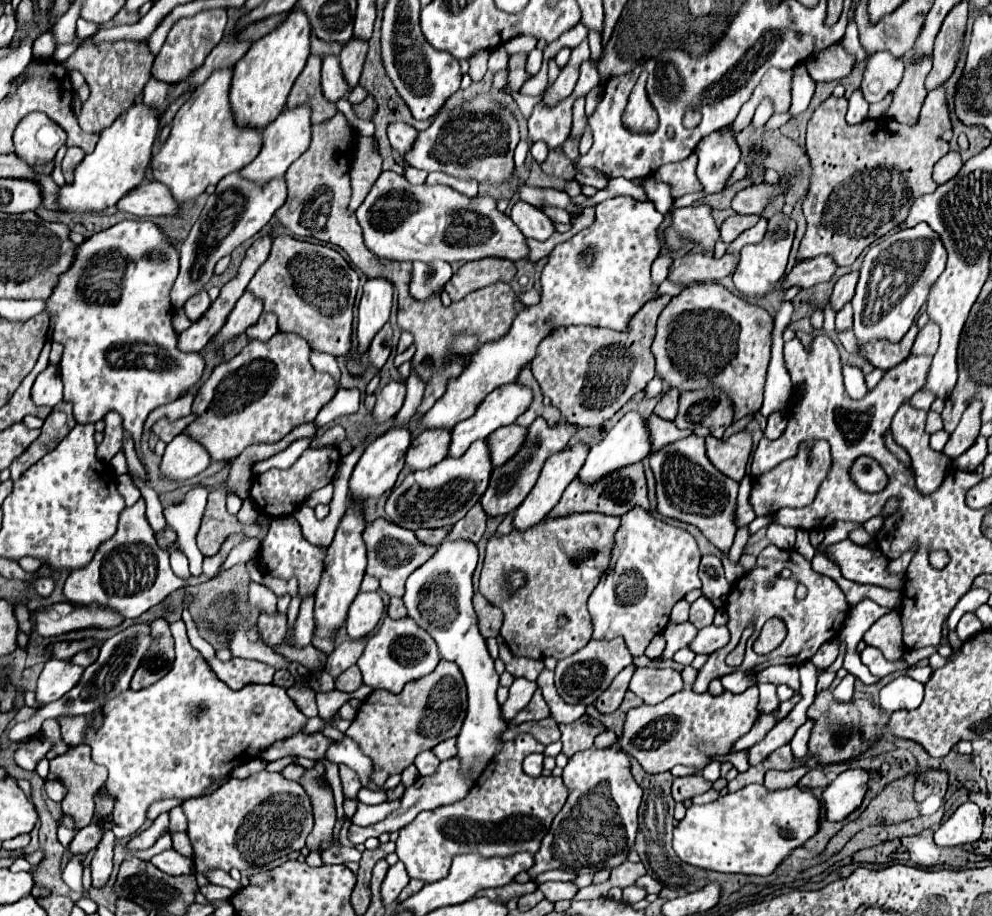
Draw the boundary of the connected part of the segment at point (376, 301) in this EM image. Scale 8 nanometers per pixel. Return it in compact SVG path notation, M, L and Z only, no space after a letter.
M376 277L368 279L360 299L358 317L358 353L364 353L372 337L382 329L390 317L392 307L392 283L388 279Z

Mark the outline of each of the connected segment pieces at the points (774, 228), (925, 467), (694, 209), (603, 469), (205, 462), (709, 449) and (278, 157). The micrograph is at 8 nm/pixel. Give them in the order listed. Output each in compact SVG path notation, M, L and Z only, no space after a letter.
M774 213L768 219L768 227L766 227L766 235L760 243L754 245L746 245L740 251L740 263L736 273L732 275L734 287L746 295L746 297L764 297L770 291L774 291L780 283L780 279L784 277L784 269L788 263L788 255L790 255L790 247L794 241L794 233L796 233L796 221L790 215L784 213Z
M902 403L902 407L896 411L894 419L892 419L892 437L894 441L904 447L912 459L912 471L916 475L916 487L922 495L928 495L932 491L936 491L936 487L940 487L940 483L944 481L944 475L950 469L950 459L944 453L938 453L934 449L930 449L928 445L928 433L926 433L926 411L914 409L910 403Z
M692 205L686 209L674 209L672 227L666 231L664 241L670 249L678 249L688 241L702 247L714 247L720 237L718 227L712 219L712 209L708 205Z
M628 411L608 433L606 437L596 443L590 453L588 453L588 459L584 463L584 467L580 469L580 479L588 485L594 485L598 479L602 479L604 475L612 473L612 471L618 471L626 465L632 465L632 463L638 463L640 459L648 457L652 451L650 447L650 437L648 437L648 427L646 427L646 419L638 413L638 411Z
M182 433L166 445L166 453L162 457L160 471L168 479L184 481L184 479L190 479L202 473L208 465L210 465L208 451L198 441Z
M740 431L730 435L726 441L718 441L712 435L706 437L706 455L710 463L726 477L740 481L744 477L744 469L748 463L748 455L752 449L752 435L748 431Z
M300 105L296 109L284 109L264 131L264 145L260 155L246 165L240 175L244 179L250 179L254 183L266 183L274 177L282 177L286 173L286 169L308 149L310 145L310 137L312 137L312 121L310 121L310 105Z

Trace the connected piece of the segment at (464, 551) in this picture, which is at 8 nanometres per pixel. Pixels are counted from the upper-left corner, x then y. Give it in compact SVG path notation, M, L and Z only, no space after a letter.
M446 539L432 559L428 559L408 577L406 593L402 597L408 615L438 643L442 659L454 661L464 675L468 687L468 713L458 735L458 757L462 761L462 769L474 777L478 777L490 759L494 759L494 755L500 751L502 741L498 737L508 727L496 701L498 673L494 669L494 659L490 657L486 641L478 631L478 621L472 607L472 573L476 563L478 549L474 543Z

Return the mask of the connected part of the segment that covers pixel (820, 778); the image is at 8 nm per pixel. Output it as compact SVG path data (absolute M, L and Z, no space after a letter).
M820 767L818 769L812 769L808 773L808 777L810 777L808 789L812 789L812 787L826 787L828 785L828 779L826 779L826 775L824 775L824 771Z

